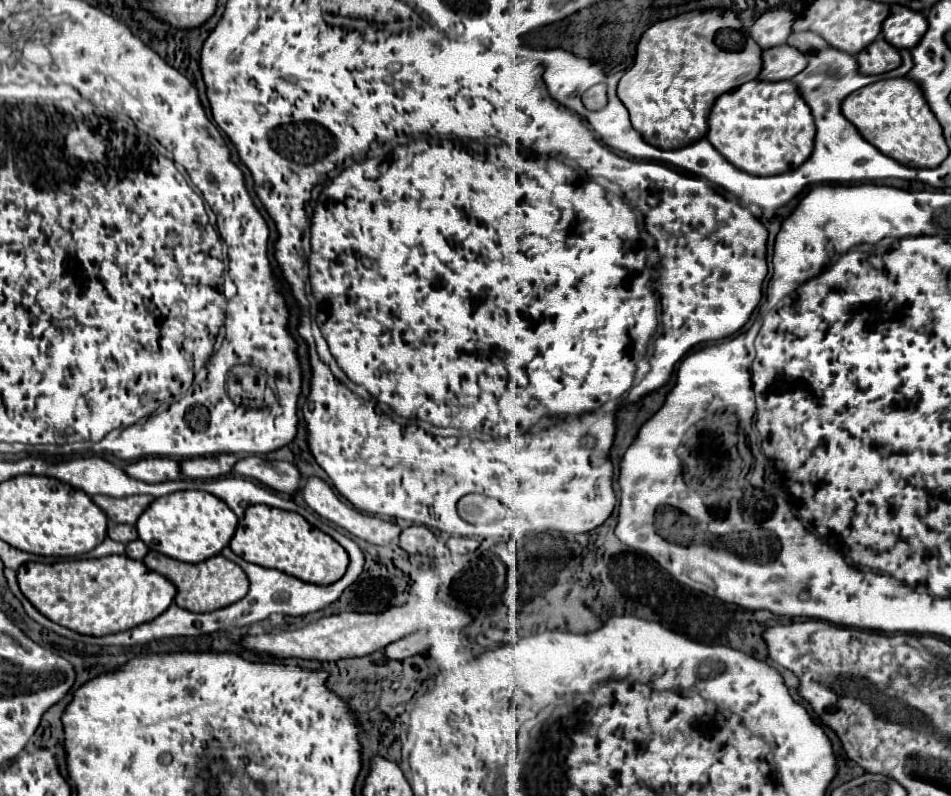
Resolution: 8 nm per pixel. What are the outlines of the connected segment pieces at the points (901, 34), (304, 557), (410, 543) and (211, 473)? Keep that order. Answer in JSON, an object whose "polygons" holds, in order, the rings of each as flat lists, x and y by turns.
{"polygons":[[[891,5,889,17,883,23,883,37,897,49,915,47,927,31,923,13,915,13,905,5]],[[251,505,245,511,245,517,239,521,239,527,229,547,233,553,237,553,249,563,257,563,261,567,273,567,315,585,327,585,339,581,345,575,349,563,347,551,327,533,309,525,299,513,279,511,267,505]],[[411,525,405,527,399,535,399,547,407,553,421,553,429,557,439,557,447,553,447,547,443,541,435,537,435,533,423,525]],[[213,455,213,457,197,457,197,459,181,459,179,471,191,479,217,479,231,473,231,465,235,465,235,455]]]}

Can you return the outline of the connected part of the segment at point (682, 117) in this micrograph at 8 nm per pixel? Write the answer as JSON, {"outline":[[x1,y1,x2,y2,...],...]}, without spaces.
{"outline":[[712,8,659,21,643,33,637,43,635,63,621,77,617,95,631,115,631,125,649,145,681,149,703,139,707,135,707,115,715,99,757,79,763,67,763,49,743,27,737,27,741,27,741,23,735,11]]}

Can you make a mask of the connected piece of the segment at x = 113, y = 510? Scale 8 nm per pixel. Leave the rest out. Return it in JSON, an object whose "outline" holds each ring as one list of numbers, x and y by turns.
{"outline":[[95,495,91,497,93,503,103,509,109,521,121,523,121,521,137,521,139,515,151,505,153,497,151,495,131,495,123,499,115,497,105,497,105,495]]}

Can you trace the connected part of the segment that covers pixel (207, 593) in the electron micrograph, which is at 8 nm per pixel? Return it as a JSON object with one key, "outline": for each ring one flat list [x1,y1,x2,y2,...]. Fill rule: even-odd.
{"outline":[[149,551,147,557,143,559,143,563,151,569,151,571,157,571,161,573,163,577,167,577,175,587,177,587,177,595,175,595,175,603,187,611,199,611,199,613,207,613,207,611,215,611,215,609,221,609,221,607,227,607,235,601,239,601,241,597,247,595,249,591,249,579,247,575,243,573,243,569,225,559,223,555,215,555,207,561,201,561,201,563,181,563,177,559,171,559,167,555,161,555,161,553,155,553,155,551]]}

